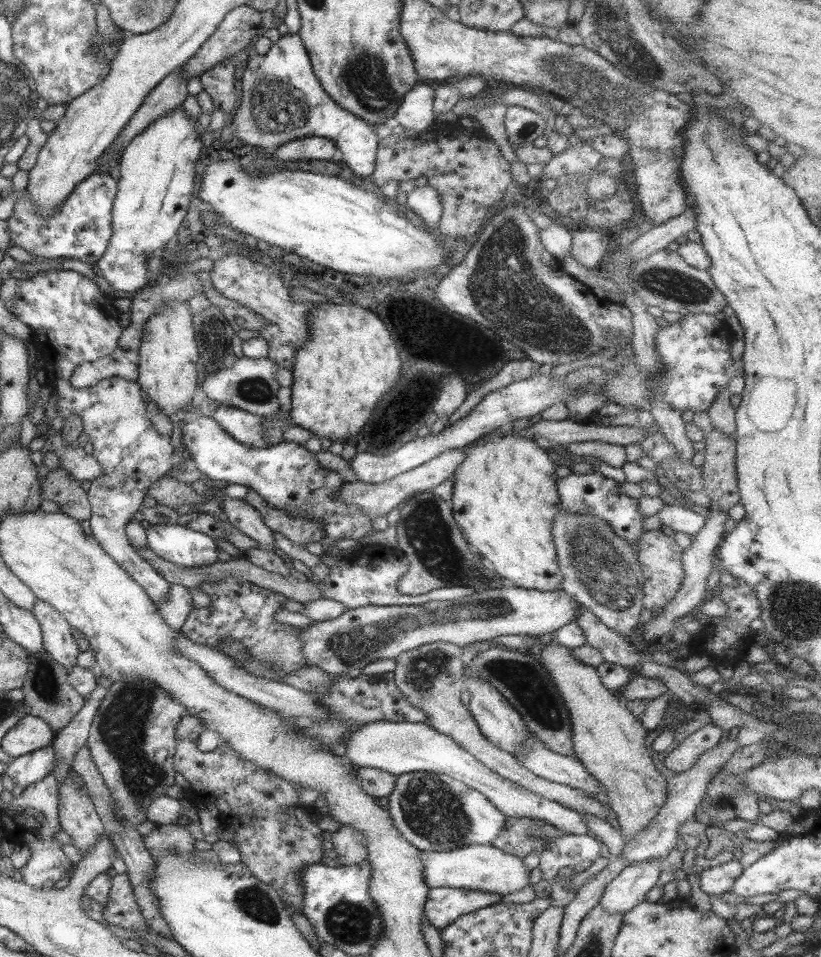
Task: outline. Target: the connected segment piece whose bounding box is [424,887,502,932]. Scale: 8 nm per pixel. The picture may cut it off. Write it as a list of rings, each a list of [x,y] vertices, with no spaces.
[[[448,887],[429,889],[428,895],[424,915],[429,923],[441,932],[461,916],[494,905],[502,900],[502,896],[496,893]]]

